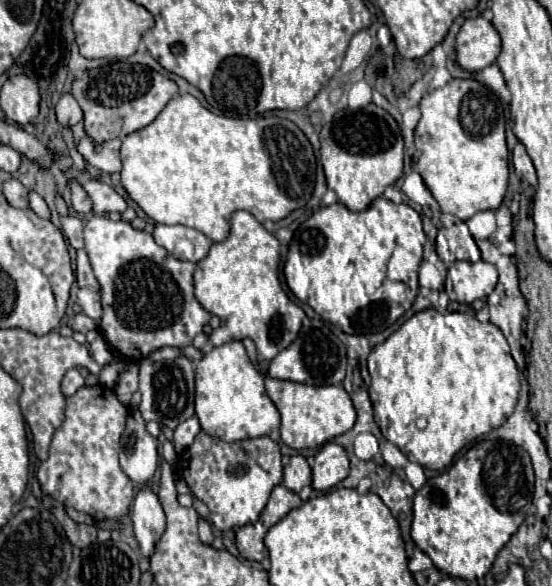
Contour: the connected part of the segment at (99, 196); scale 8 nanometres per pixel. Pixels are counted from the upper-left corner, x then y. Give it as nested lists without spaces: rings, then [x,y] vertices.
[[[101,180],[85,182],[85,192],[93,200],[93,214],[107,214],[107,212],[123,214],[127,210],[125,198],[121,194],[117,194],[113,190],[113,186],[109,186]]]

